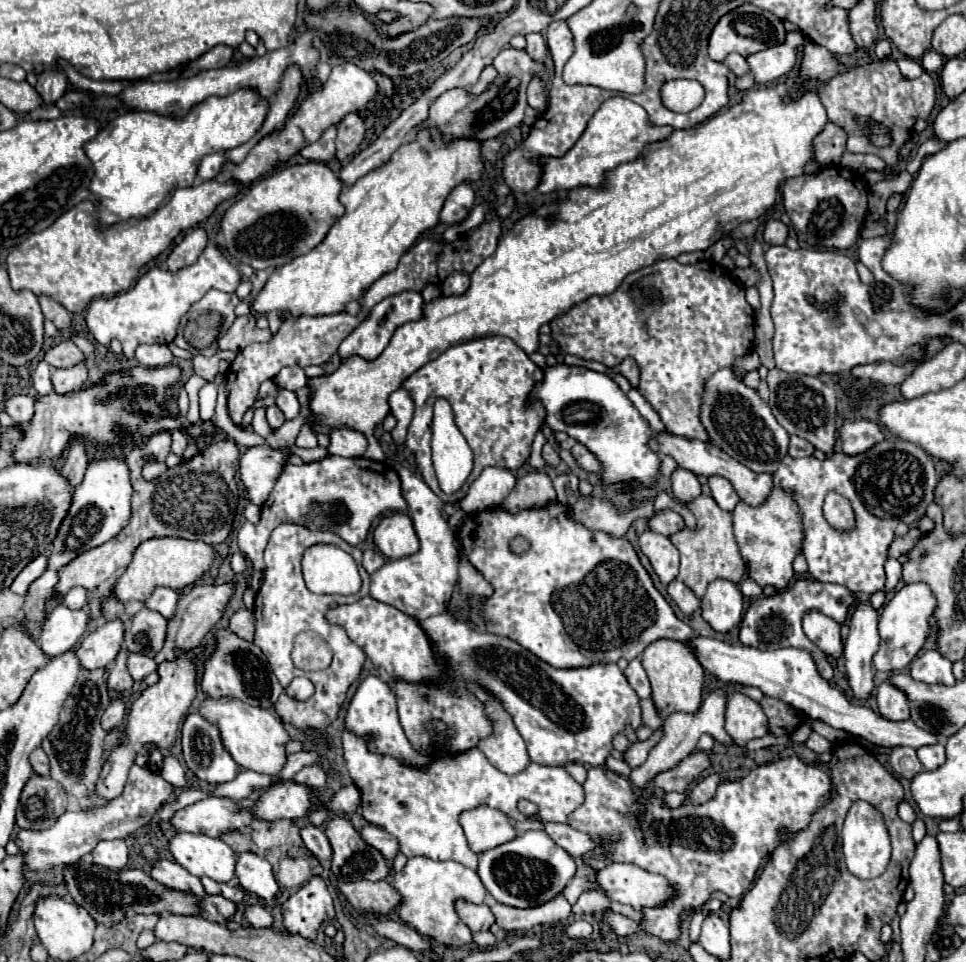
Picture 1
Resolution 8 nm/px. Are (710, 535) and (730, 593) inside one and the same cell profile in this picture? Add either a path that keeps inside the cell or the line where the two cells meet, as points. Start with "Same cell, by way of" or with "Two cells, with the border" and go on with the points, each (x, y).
Two cells, with the border (701, 599), (704, 597), (710, 582), (718, 578), (725, 578), (739, 585)

